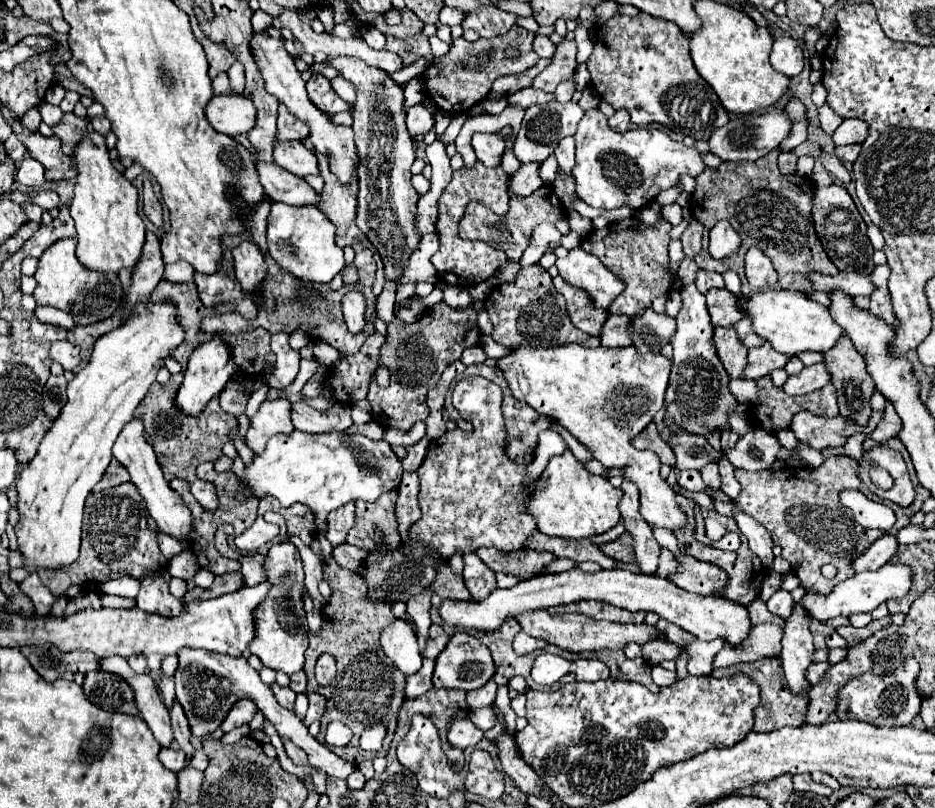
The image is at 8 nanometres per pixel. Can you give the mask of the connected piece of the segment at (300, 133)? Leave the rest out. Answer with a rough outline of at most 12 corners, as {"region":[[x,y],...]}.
{"region":[[279,103],[277,139],[299,141],[309,127]]}

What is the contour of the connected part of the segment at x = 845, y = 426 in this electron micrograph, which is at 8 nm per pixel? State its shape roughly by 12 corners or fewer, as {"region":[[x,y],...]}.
{"region":[[801,411],[791,431],[817,451],[843,447],[847,437],[869,437],[883,411],[859,427],[841,415],[829,419]]}

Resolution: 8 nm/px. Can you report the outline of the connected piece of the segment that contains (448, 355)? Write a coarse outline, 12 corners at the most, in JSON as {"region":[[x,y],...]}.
{"region":[[473,305],[389,321],[371,377],[373,421],[409,431],[427,391],[479,343]]}

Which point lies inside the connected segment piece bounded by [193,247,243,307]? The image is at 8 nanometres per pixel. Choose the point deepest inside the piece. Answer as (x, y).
(212, 289)

